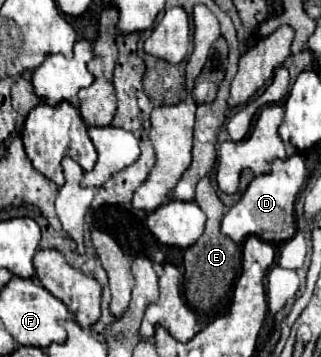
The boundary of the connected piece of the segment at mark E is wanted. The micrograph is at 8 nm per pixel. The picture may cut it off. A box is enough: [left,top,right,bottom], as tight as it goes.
[183,177,241,311]

